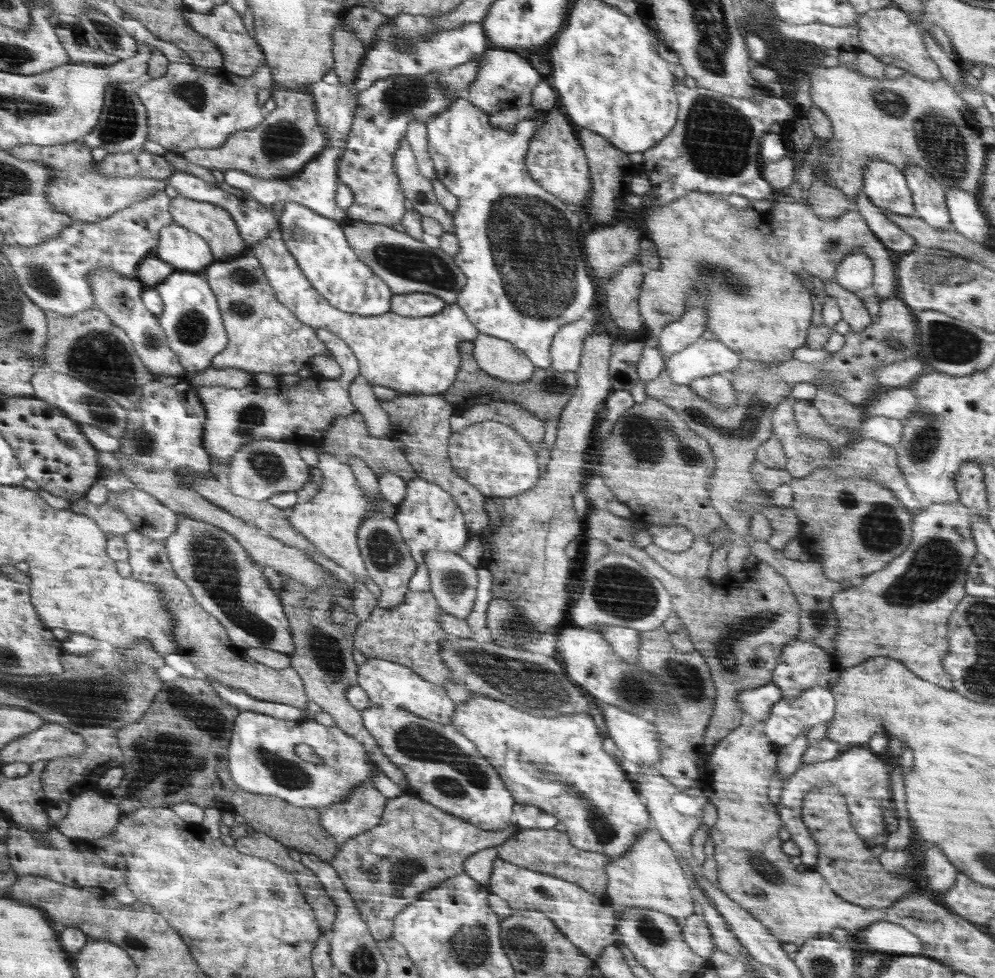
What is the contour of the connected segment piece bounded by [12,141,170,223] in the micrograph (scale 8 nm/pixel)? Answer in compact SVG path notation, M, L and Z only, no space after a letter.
M71 142L70 144L57 144L46 147L38 144L21 144L12 152L24 160L35 160L55 168L57 175L48 188L50 203L55 205L60 212L69 214L73 220L84 222L102 222L127 208L136 202L142 202L154 197L158 191L167 191L170 186L167 180L140 177L110 178L104 176L97 169L97 161L94 160L92 147L84 142Z

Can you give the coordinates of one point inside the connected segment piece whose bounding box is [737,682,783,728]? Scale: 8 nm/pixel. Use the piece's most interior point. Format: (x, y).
(756, 702)

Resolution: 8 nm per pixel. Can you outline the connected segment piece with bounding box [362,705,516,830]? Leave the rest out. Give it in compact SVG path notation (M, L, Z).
M393 705L374 706L362 711L363 724L379 743L392 764L398 765L407 777L410 788L403 794L414 794L430 804L455 814L482 830L504 830L514 817L516 800L492 764L480 754L476 745L452 724L426 720Z

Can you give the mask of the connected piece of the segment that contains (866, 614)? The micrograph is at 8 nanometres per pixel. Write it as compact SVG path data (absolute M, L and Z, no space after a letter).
M959 500L954 503L931 504L930 507L921 509L921 511L914 516L914 526L912 527L914 536L907 550L898 558L892 559L890 564L888 564L886 568L883 568L882 571L866 576L866 578L862 579L860 585L851 587L851 590L846 588L833 597L831 605L839 618L839 629L837 630L837 635L834 640L837 648L835 654L844 667L856 666L862 663L863 660L874 657L890 657L904 663L904 666L906 666L910 672L916 674L916 676L946 690L953 690L955 687L954 678L946 672L943 666L943 658L947 655L950 647L950 629L947 624L950 622L951 615L954 614L955 608L967 596L965 574L972 559L975 558L975 554L978 552L974 534L971 532L974 521L975 515L972 514L971 509L966 508Z

